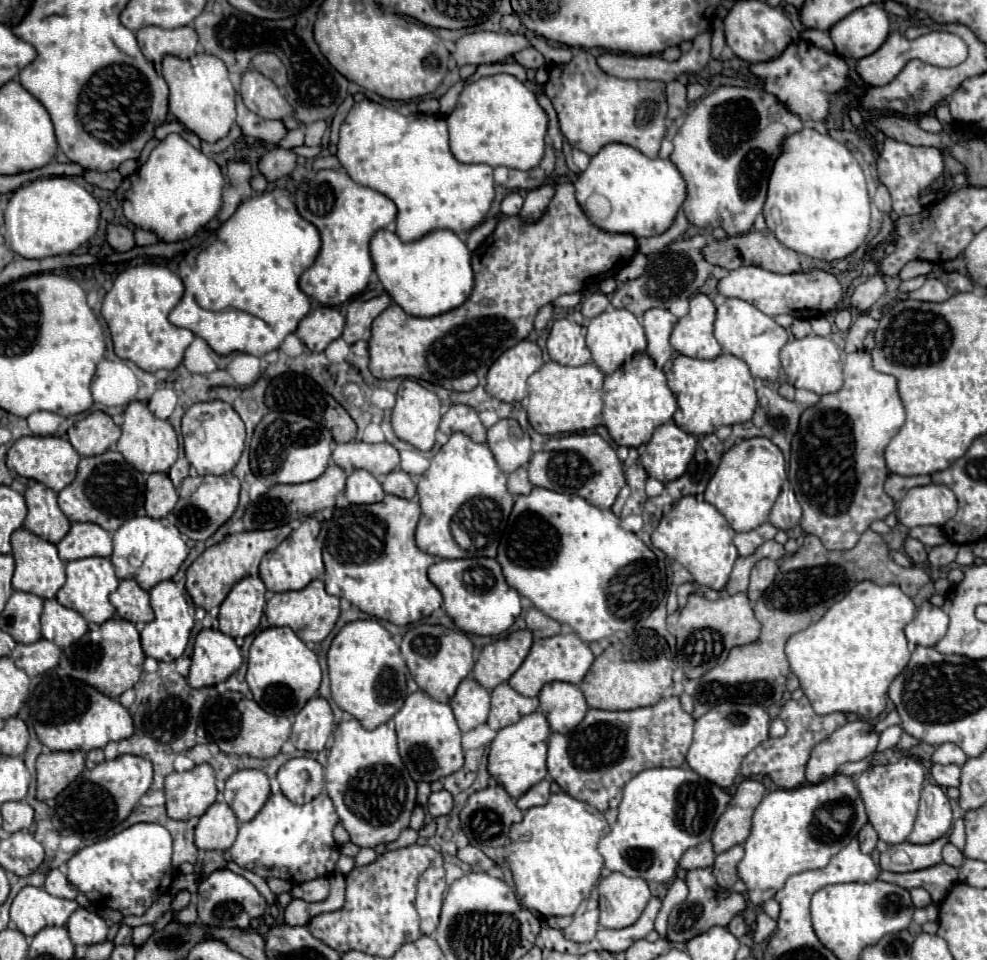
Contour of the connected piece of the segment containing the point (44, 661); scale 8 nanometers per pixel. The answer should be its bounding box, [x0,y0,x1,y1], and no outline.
[11,639,61,677]

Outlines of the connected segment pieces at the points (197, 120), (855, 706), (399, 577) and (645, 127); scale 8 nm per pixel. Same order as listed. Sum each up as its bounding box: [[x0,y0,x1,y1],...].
[[163,53,235,143],[785,581,915,719],[323,495,443,625],[545,47,665,157]]

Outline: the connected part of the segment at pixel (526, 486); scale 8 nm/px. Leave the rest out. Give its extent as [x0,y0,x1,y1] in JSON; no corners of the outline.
[507,467,533,495]

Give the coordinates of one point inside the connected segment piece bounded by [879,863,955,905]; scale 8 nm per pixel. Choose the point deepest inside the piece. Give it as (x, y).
(937, 880)

